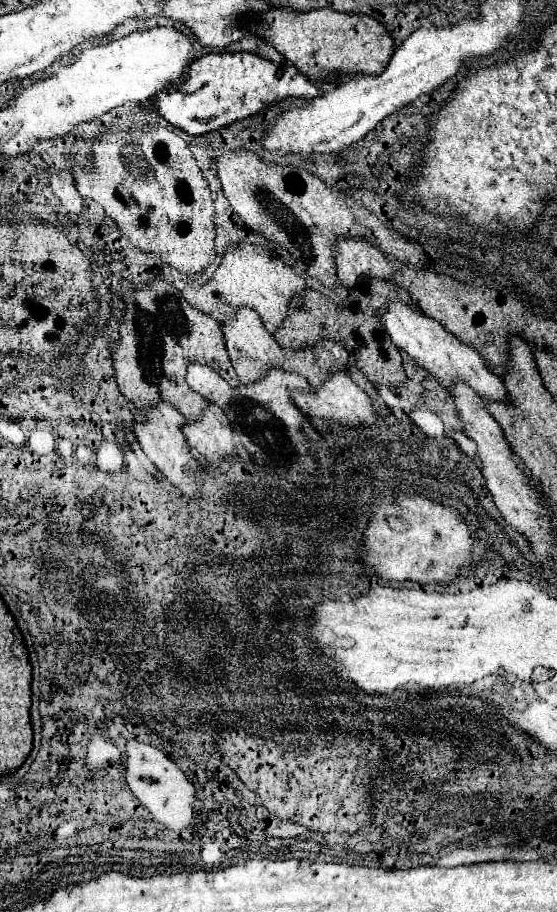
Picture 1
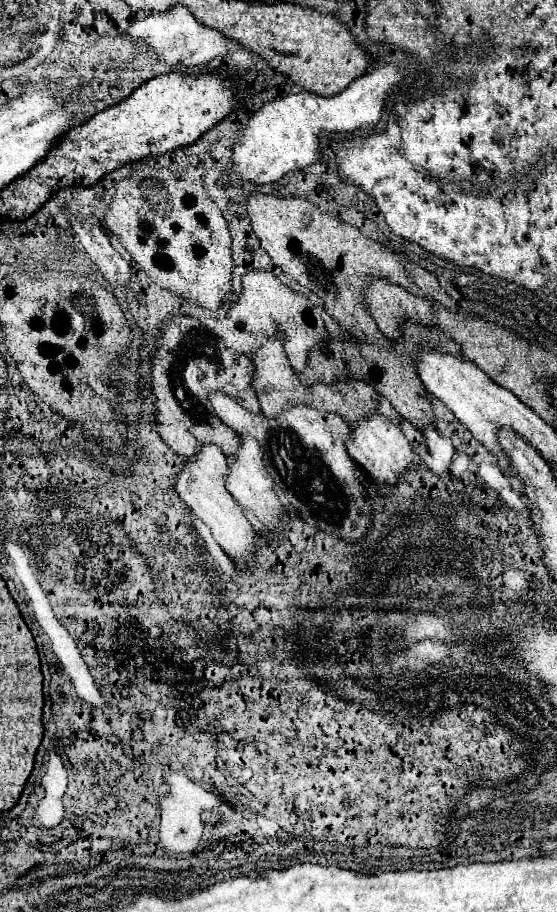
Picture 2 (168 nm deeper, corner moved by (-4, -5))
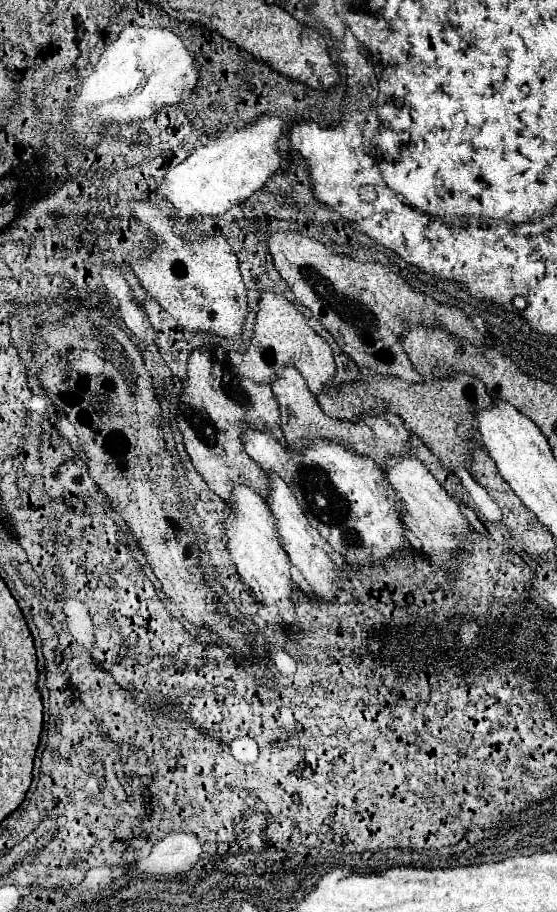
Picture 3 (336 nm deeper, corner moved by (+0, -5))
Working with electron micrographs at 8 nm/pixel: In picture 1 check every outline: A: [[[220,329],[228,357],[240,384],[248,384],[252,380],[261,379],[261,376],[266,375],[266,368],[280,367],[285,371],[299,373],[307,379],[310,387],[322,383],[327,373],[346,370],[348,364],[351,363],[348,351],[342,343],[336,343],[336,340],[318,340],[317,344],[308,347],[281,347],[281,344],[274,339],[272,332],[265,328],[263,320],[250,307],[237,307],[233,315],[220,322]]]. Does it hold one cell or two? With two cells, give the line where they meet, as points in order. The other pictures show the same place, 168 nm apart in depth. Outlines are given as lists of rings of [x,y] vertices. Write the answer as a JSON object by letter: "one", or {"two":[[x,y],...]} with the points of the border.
{"A":"one"}

